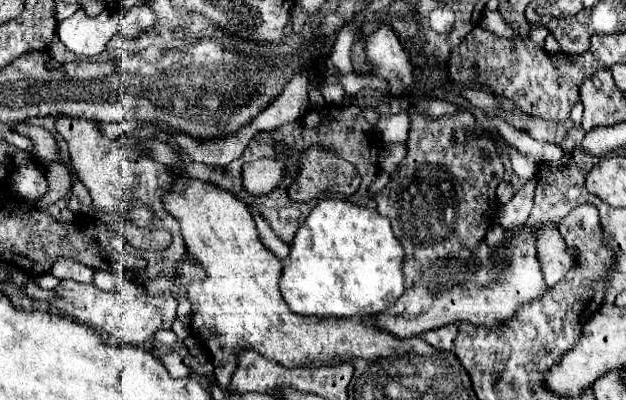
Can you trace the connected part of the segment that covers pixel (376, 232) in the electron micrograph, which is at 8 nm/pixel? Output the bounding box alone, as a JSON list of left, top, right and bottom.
[281,198,405,318]

